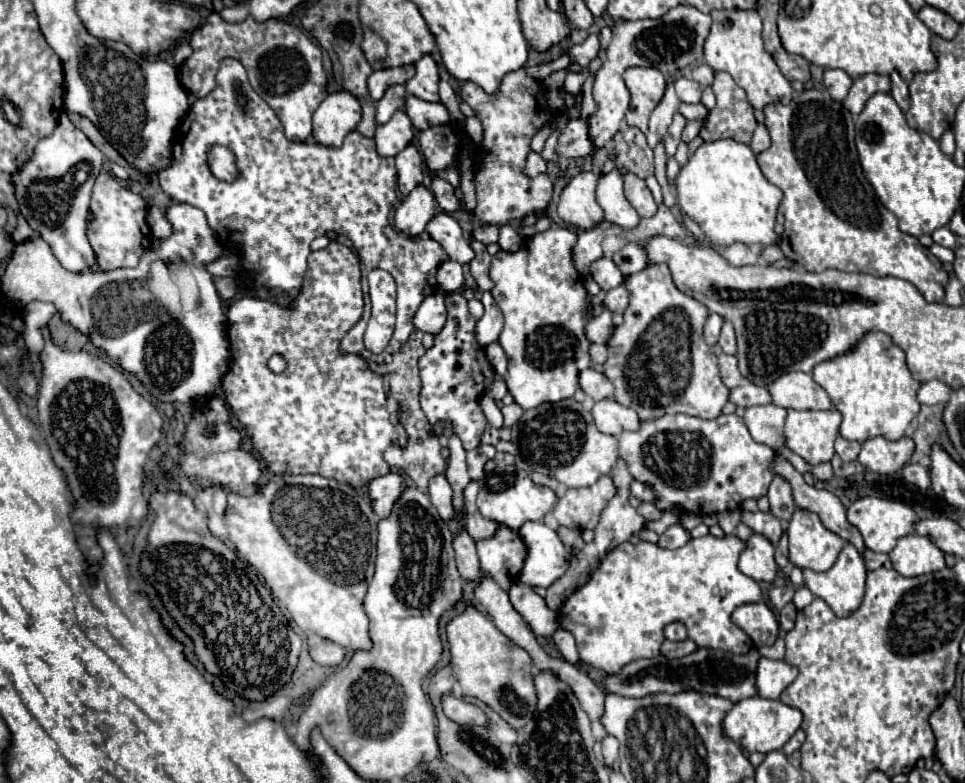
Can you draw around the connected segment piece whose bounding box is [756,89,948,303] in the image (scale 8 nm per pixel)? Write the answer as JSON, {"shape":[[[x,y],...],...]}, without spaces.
{"shape":[[[810,89],[798,93],[788,105],[766,105],[764,117],[772,145],[756,159],[764,177],[784,193],[780,213],[786,221],[778,243],[784,257],[800,263],[806,271],[840,269],[898,277],[910,281],[926,301],[942,303],[948,273],[916,237],[898,231],[894,215],[878,203],[858,163],[850,111],[828,93]]]}

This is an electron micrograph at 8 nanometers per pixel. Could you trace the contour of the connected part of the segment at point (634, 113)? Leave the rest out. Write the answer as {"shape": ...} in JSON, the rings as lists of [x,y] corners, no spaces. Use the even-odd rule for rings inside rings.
{"shape":[[[630,67],[624,71],[624,83],[630,91],[630,107],[626,111],[626,123],[646,133],[650,111],[658,105],[658,99],[662,99],[666,79],[654,67]]]}

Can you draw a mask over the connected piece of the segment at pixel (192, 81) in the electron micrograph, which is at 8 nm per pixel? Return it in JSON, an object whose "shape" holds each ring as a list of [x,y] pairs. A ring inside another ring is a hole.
{"shape":[[[212,13],[190,37],[192,55],[180,65],[178,79],[182,89],[194,97],[206,97],[214,89],[218,63],[226,57],[238,59],[248,73],[252,89],[272,107],[290,141],[306,141],[312,135],[312,115],[326,97],[326,73],[322,67],[322,49],[304,29],[280,19],[264,23],[246,17],[242,23],[228,23]]]}

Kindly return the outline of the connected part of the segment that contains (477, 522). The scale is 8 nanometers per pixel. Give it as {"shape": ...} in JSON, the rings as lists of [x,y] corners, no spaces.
{"shape":[[[470,483],[464,491],[464,499],[466,499],[466,531],[470,533],[470,537],[474,541],[482,541],[492,537],[498,531],[498,523],[488,521],[480,515],[478,507],[476,507],[476,493],[478,493],[478,483]]]}

